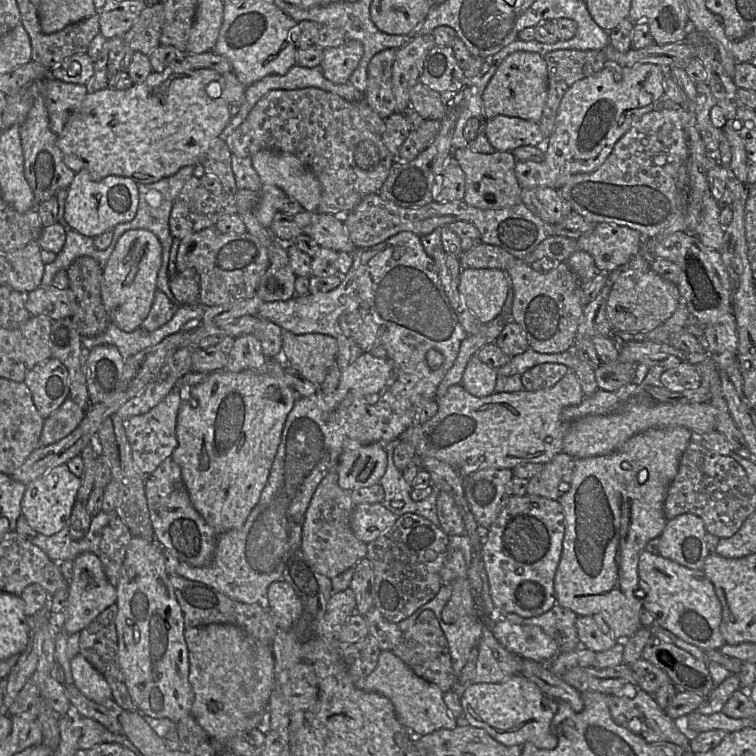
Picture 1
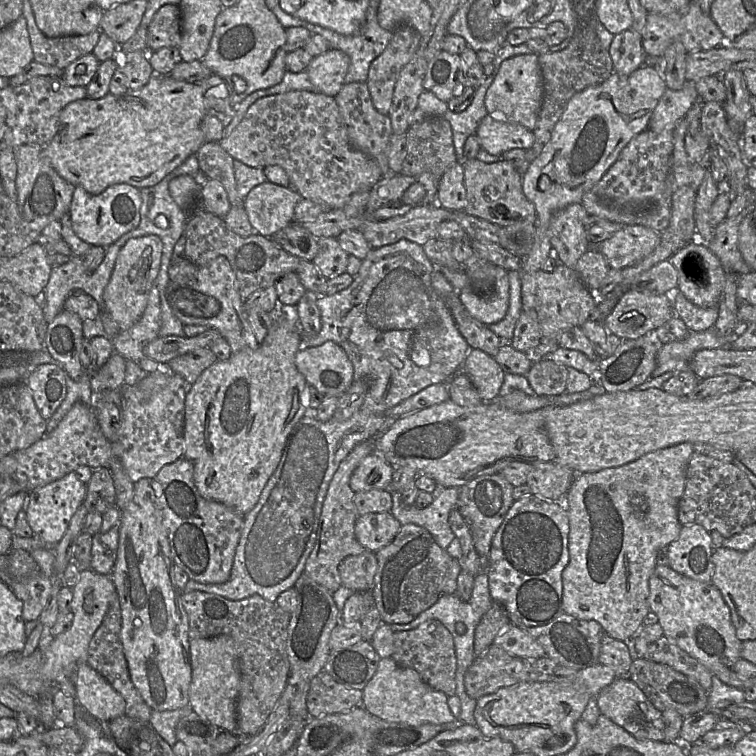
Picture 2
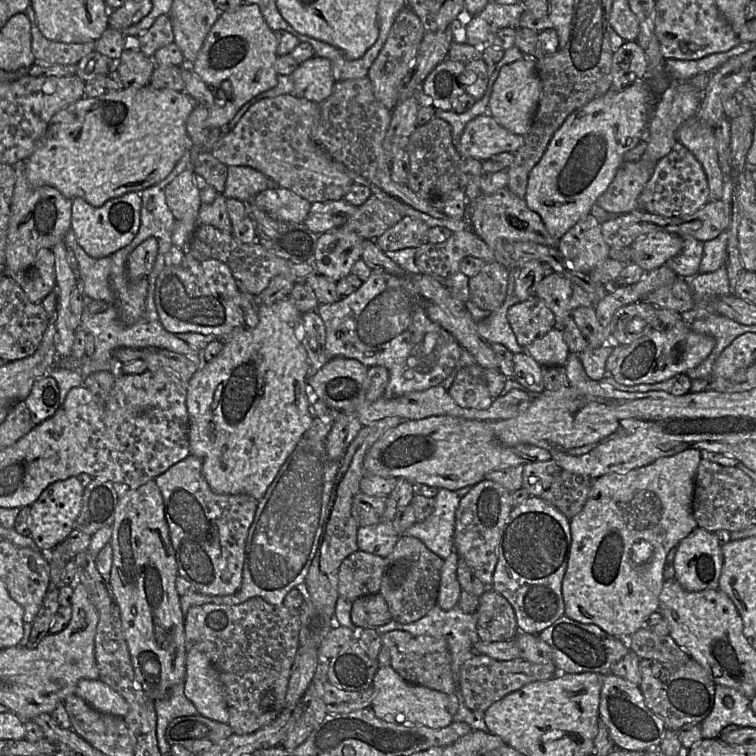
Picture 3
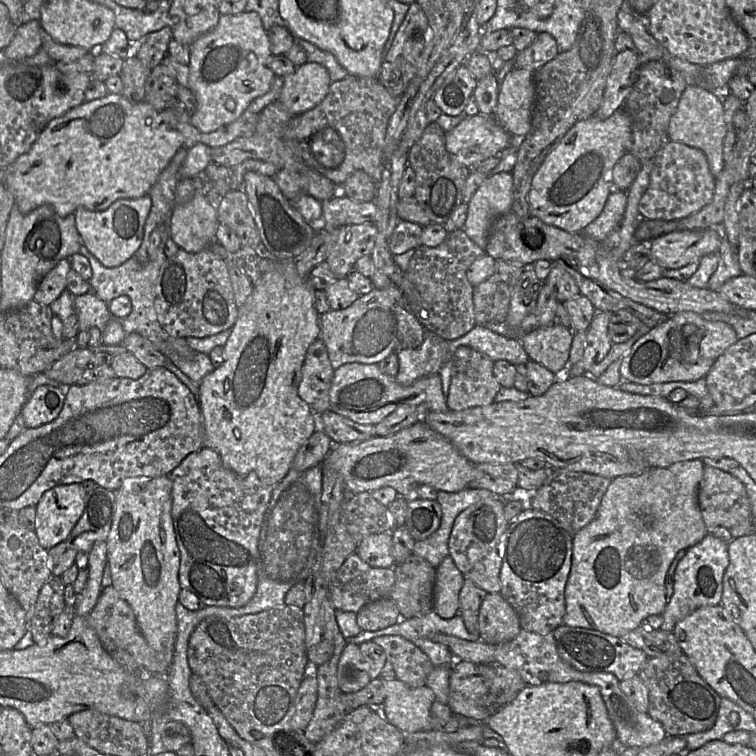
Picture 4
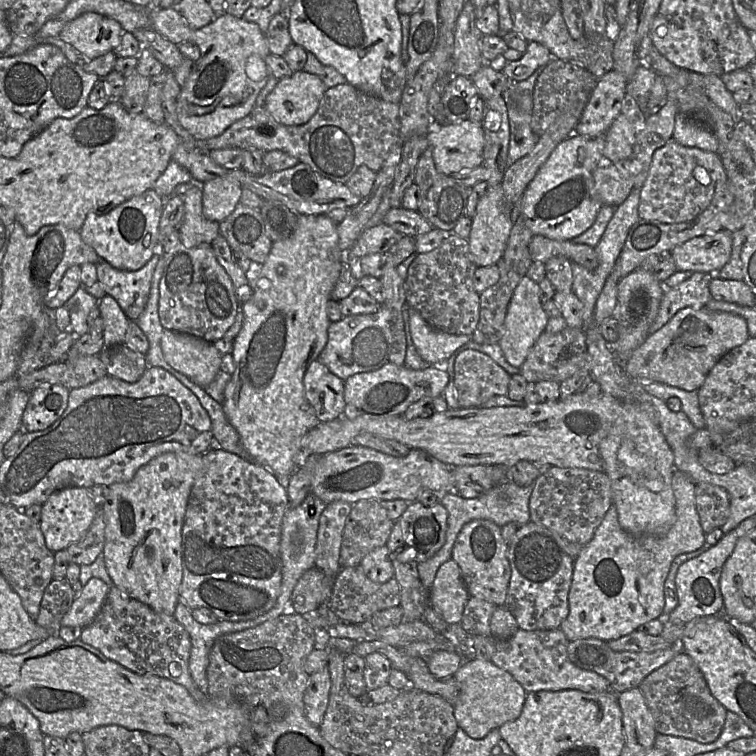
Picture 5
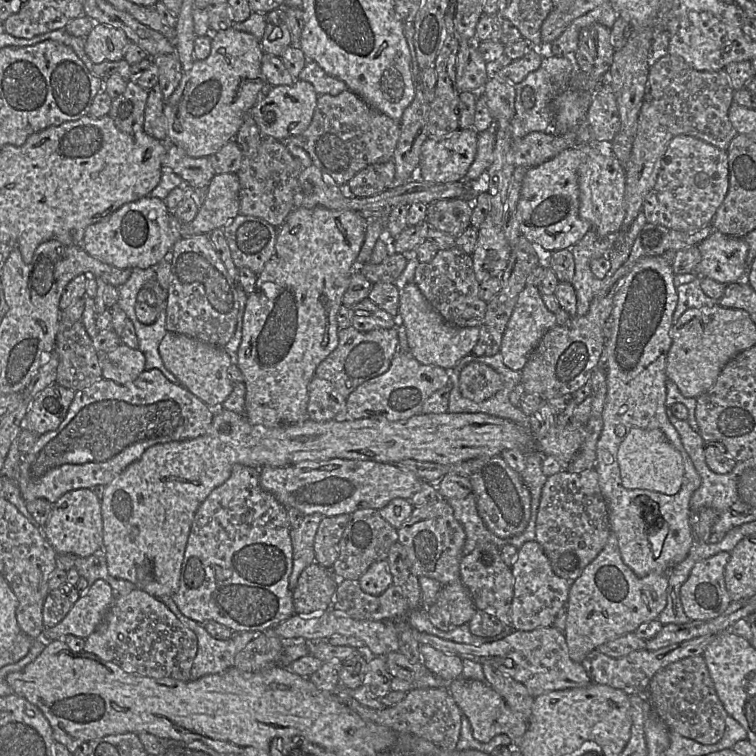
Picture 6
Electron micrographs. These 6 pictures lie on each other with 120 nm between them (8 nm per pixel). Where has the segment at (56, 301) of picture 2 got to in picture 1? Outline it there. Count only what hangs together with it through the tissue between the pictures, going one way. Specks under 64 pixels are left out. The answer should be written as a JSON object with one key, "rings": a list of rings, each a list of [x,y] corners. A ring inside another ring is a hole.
{"rings":[[[75,230],[66,232],[66,240],[62,250],[57,253],[56,259],[45,264],[42,286],[52,285],[54,276],[61,270],[67,270],[71,263],[79,257],[89,256],[99,262],[102,268],[107,264],[115,246],[108,246],[104,252],[96,249],[93,238],[82,235]]]}

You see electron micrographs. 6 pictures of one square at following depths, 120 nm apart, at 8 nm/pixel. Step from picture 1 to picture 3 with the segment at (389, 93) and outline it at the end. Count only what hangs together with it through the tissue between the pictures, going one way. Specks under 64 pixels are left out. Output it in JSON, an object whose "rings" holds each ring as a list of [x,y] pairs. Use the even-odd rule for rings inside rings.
{"rings":[[[410,7],[402,9],[396,17],[386,43],[369,69],[368,77],[376,99],[391,111],[398,103],[400,86],[418,54],[424,34],[423,24],[417,14]]]}

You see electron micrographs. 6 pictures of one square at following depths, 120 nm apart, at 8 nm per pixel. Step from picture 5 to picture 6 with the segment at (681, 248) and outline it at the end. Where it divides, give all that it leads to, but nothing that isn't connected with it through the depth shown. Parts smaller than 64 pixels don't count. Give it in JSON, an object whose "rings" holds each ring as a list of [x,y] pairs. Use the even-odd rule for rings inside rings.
{"rings":[[[713,231],[698,244],[701,254],[699,277],[728,286],[747,274],[748,244],[743,238],[729,237]]]}

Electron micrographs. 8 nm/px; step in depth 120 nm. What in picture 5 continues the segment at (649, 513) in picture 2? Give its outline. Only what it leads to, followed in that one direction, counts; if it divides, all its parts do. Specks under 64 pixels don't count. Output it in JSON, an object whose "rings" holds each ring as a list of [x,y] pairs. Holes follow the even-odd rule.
{"rings":[[[681,471],[672,476],[672,488],[675,496],[676,521],[663,536],[634,536],[620,525],[618,513],[612,503],[597,528],[592,540],[574,559],[571,587],[568,594],[569,613],[560,625],[567,640],[597,638],[606,642],[616,640],[653,619],[662,618],[665,606],[664,583],[673,560],[680,554],[694,552],[706,543],[700,518],[696,508],[697,484]]]}

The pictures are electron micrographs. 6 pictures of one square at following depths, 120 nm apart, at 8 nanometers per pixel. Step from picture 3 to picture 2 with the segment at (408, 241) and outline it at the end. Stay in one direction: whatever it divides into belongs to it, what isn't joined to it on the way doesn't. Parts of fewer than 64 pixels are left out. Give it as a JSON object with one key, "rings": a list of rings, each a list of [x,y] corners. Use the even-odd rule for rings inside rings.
{"rings":[[[437,203],[415,208],[402,216],[383,221],[365,221],[359,231],[372,249],[394,244],[402,239],[421,246],[435,239],[439,225],[450,220],[451,213]]]}

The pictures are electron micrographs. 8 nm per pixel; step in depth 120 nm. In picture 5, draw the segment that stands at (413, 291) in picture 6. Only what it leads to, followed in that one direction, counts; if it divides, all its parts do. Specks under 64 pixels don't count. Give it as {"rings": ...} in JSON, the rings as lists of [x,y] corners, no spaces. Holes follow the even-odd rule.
{"rings":[[[408,308],[412,341],[418,354],[430,365],[448,360],[461,346],[472,339],[469,335],[454,335],[430,326],[413,308]]]}

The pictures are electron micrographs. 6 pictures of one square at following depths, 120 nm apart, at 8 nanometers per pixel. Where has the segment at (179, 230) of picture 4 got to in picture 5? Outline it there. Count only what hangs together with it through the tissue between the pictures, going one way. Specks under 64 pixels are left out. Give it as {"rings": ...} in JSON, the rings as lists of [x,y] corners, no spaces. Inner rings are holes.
{"rings":[[[202,184],[195,185],[183,196],[185,214],[178,227],[181,244],[187,248],[211,244],[220,234],[219,223],[207,220],[202,208]]]}

